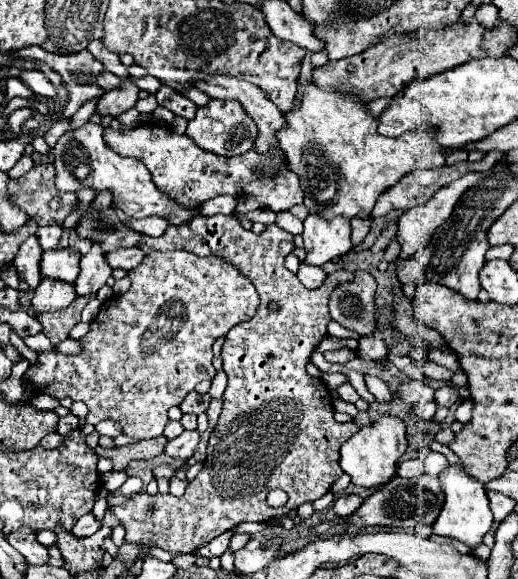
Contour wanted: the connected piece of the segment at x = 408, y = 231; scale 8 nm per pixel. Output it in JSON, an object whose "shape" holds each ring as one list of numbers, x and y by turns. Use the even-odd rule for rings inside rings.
{"shape":[[477,172,477,174,465,174,465,176,461,176,459,180,453,180,451,184,447,184,445,188,441,188,425,206,411,208,411,210,407,210,407,212,399,218,399,222,397,222,397,226,399,226,399,228,397,228,397,240,399,240,399,246,401,246,399,260,413,258,419,250,423,250,423,248,429,244,435,228,439,228,439,226,451,216,453,206,457,204,457,200,461,198,461,194,463,194,465,190,473,188,473,186,481,180,481,176,483,176,483,172,481,172,481,174]]}

